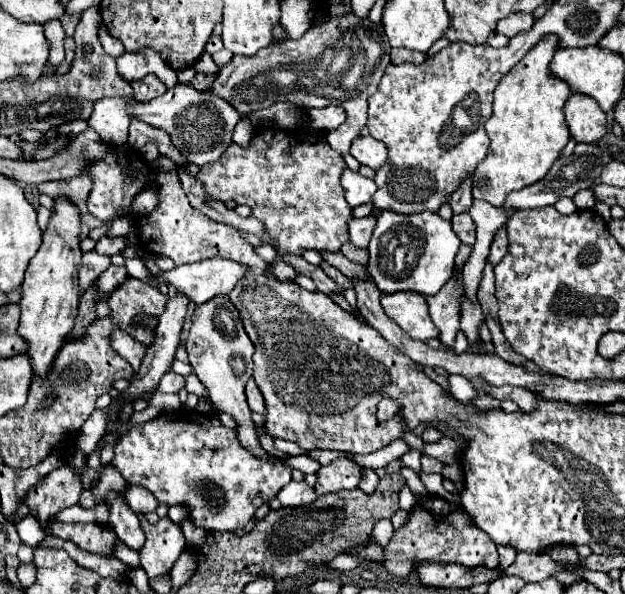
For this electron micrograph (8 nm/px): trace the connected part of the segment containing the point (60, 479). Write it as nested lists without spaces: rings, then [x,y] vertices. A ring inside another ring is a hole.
[[[76,450],[68,458],[68,466],[52,470],[48,476],[38,480],[38,484],[28,492],[24,504],[30,508],[30,512],[40,520],[42,526],[46,526],[48,520],[52,520],[54,514],[58,514],[62,508],[78,504],[82,482],[76,476],[76,470],[86,466],[86,454],[82,450]]]

